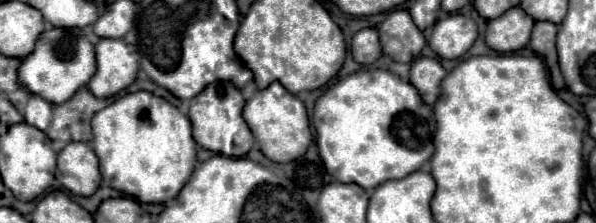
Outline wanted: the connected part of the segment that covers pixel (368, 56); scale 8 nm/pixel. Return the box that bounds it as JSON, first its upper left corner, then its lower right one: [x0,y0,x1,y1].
[351,29,381,65]

